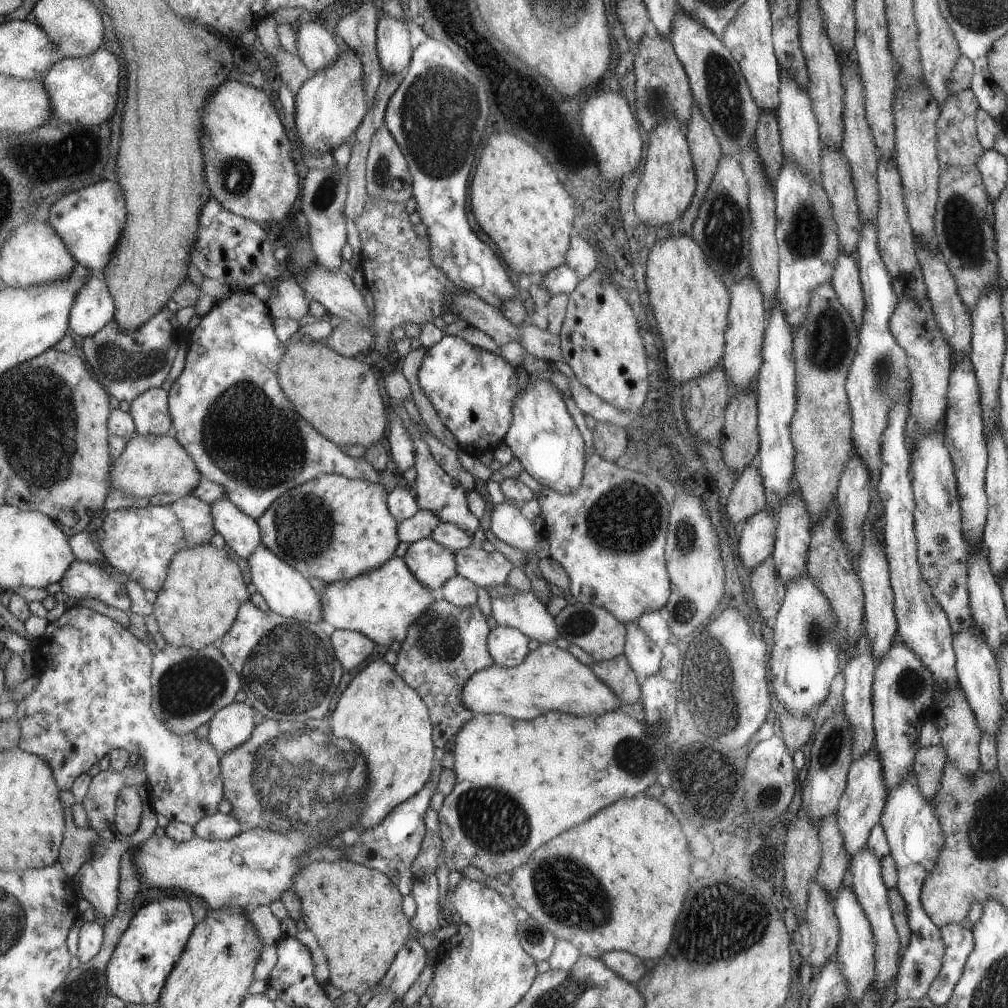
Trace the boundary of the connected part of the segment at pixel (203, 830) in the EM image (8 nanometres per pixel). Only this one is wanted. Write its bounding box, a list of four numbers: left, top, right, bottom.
[192,811,241,841]

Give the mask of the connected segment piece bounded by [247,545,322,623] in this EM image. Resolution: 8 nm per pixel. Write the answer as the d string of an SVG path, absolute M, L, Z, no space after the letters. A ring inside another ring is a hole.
M259 545L257 550L247 558L247 564L251 575L250 582L255 586L256 592L265 599L269 611L281 615L283 618L297 619L299 622L322 621L320 598L317 598L308 579L289 566L289 563L277 558L277 555L266 546Z

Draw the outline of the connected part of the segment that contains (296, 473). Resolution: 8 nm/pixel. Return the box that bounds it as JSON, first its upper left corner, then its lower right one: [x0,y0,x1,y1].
[168,290,379,521]

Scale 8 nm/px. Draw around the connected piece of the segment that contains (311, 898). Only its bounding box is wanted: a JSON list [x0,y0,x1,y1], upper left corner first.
[292,858,410,995]

